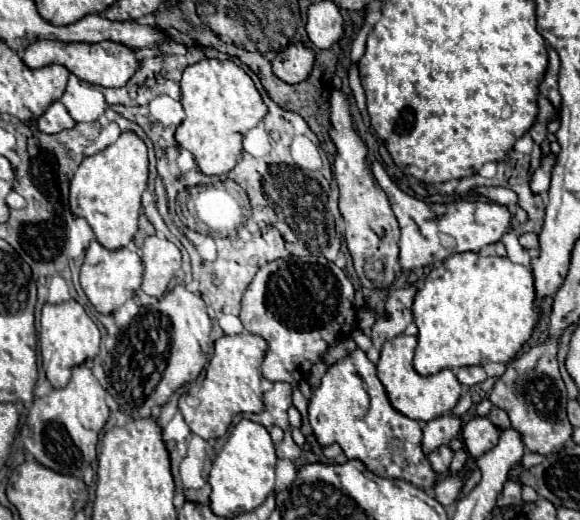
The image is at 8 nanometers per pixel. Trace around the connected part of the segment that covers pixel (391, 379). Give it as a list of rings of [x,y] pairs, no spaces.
[[[398,335],[390,341],[384,343],[382,353],[380,353],[380,361],[376,365],[378,369],[378,379],[382,381],[390,405],[416,421],[432,421],[444,413],[450,413],[452,407],[458,403],[460,397],[460,383],[456,379],[456,375],[450,369],[442,369],[438,375],[428,375],[422,377],[414,371],[412,367],[412,357],[414,357],[414,350],[417,345],[417,337],[408,337],[408,335]]]

